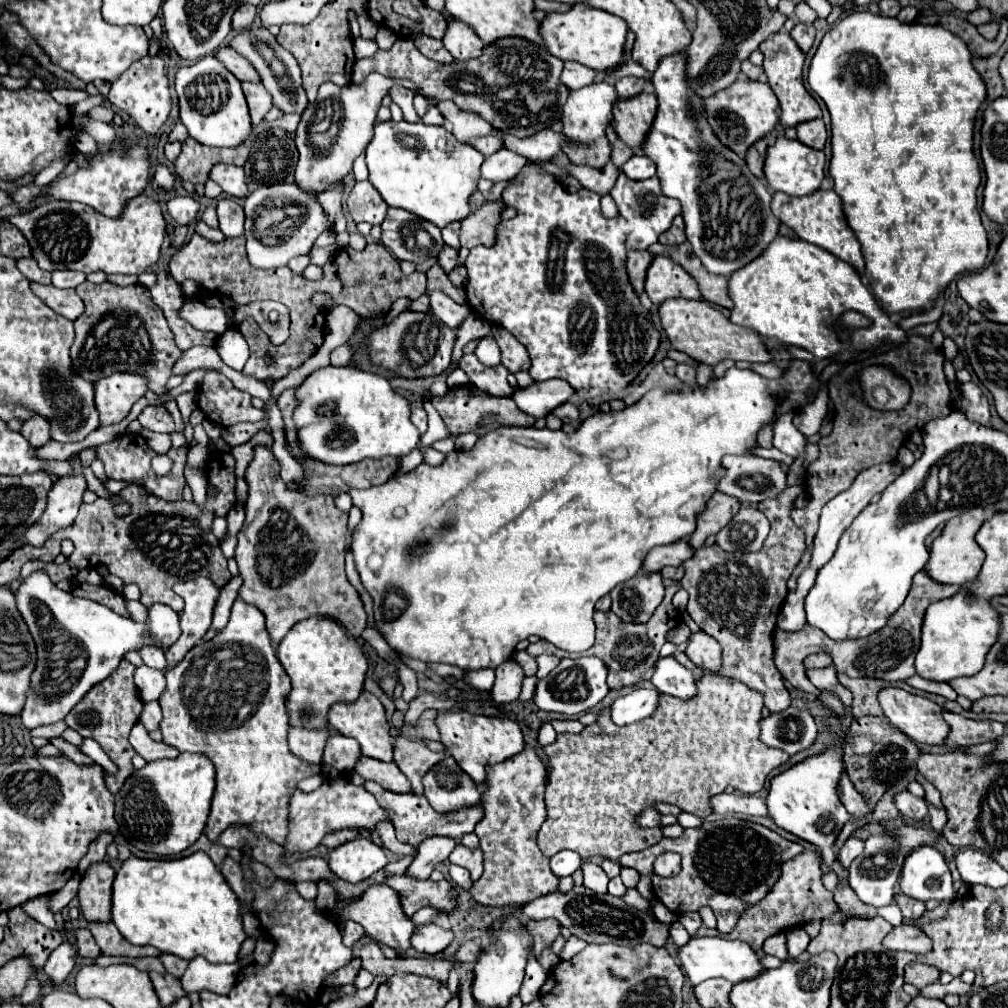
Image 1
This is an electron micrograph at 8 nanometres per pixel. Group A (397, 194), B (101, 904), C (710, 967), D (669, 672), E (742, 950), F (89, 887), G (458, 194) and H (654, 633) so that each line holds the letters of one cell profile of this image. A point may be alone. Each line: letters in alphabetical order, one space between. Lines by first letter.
A G
B F
C E
D
H

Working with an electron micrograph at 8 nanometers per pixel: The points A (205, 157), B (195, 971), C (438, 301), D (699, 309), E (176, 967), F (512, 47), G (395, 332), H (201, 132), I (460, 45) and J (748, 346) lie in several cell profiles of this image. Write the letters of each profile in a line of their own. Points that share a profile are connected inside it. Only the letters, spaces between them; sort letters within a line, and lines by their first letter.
A
B
C
D J
E
F
G
H
I

